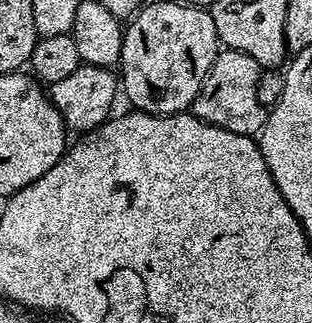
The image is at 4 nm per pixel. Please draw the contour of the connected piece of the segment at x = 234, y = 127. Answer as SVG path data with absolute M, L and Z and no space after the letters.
M221 49L198 96L192 101L191 113L206 124L226 128L226 132L259 135L266 117L266 106L260 103L260 74L262 68L256 63L254 56L246 56L246 52L237 50Z

